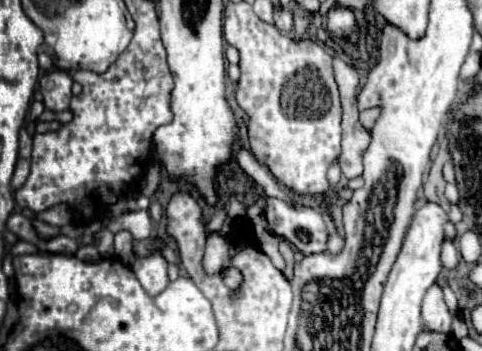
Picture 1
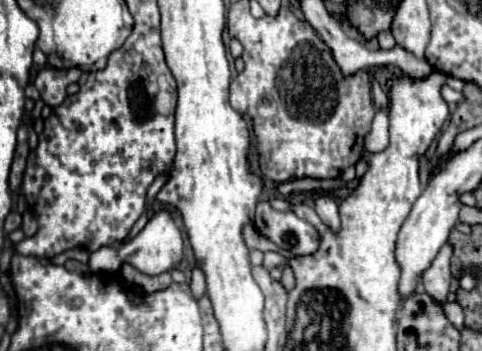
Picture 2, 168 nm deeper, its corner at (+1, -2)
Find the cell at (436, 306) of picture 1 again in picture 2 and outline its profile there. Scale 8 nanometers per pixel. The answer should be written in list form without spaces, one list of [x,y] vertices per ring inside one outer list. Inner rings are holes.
[[[446,243],[442,247],[442,253],[438,253],[438,257],[434,259],[434,265],[430,265],[430,269],[426,269],[426,273],[422,275],[422,285],[424,291],[434,299],[434,303],[444,305],[446,303],[446,295],[450,291],[450,283],[452,283],[452,273],[450,273],[450,255],[452,249]]]

